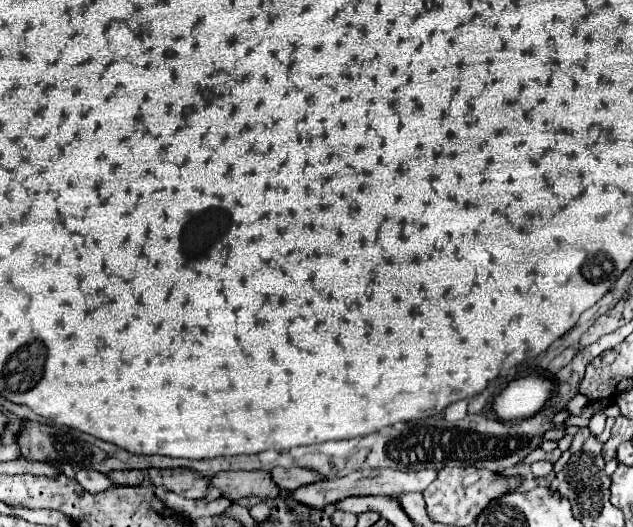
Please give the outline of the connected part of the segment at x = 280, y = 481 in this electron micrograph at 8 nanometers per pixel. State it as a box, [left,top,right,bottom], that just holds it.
[270,467,318,491]

